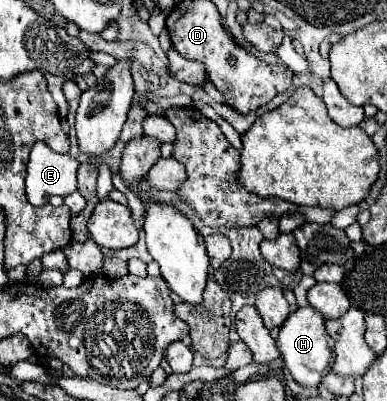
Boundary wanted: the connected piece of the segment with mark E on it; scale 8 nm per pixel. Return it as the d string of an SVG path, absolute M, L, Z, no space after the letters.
M36 142L30 150L26 172L26 196L30 204L42 206L50 196L68 196L76 186L80 162L68 154L50 150L44 142Z

